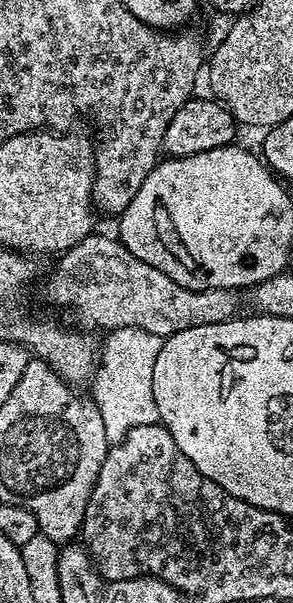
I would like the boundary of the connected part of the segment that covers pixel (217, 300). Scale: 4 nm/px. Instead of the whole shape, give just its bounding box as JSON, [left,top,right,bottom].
[47,235,240,339]

